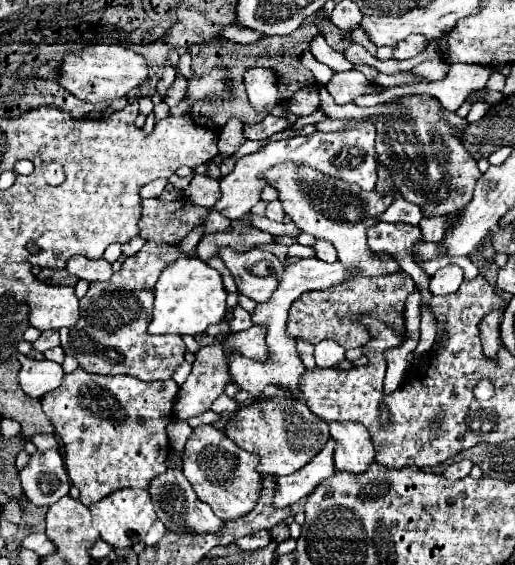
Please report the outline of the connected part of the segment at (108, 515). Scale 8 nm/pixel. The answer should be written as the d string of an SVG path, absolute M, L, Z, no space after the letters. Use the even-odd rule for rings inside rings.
M117 490L115 494L103 498L103 502L97 502L89 508L93 514L95 528L101 532L101 538L115 548L131 548L143 542L149 528L157 520L157 514L153 510L153 498L147 490Z

